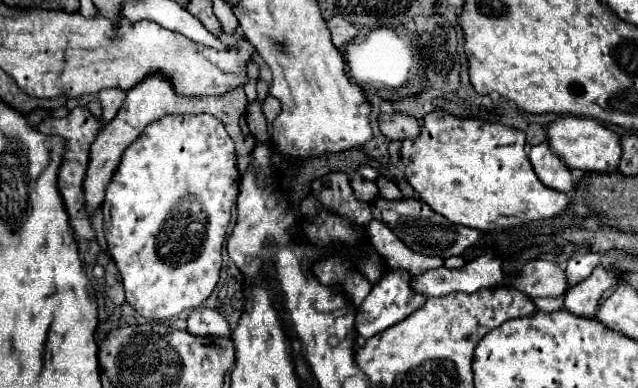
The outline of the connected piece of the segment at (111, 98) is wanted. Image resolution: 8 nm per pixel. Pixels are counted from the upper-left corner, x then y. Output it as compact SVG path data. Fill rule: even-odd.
M104 89L98 93L98 101L102 105L102 115L100 115L102 123L108 123L116 117L116 113L124 101L124 95L126 93L120 93L120 89Z

